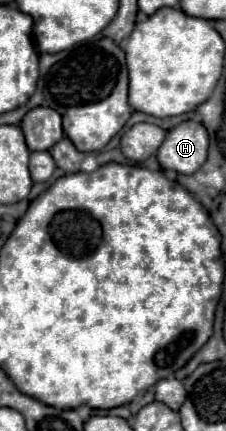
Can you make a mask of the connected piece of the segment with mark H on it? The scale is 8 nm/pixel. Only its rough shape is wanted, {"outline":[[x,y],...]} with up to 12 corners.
{"outline":[[203,123],[173,127],[157,151],[163,169],[195,173],[207,159]]}

